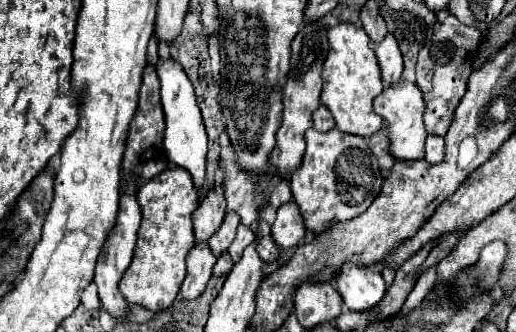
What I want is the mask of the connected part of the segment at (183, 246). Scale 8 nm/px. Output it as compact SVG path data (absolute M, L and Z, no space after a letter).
M166 168L140 186L138 202L142 210L142 224L132 262L118 288L128 304L138 304L146 310L160 312L174 302L186 276L186 254L196 242L192 230L192 212L198 208L198 192L188 172L182 168Z

